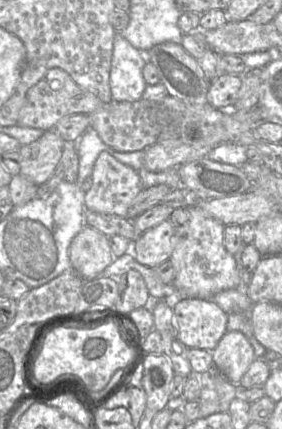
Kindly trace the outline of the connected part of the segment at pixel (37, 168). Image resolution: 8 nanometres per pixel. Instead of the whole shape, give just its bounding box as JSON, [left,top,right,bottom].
[20,130,66,186]

